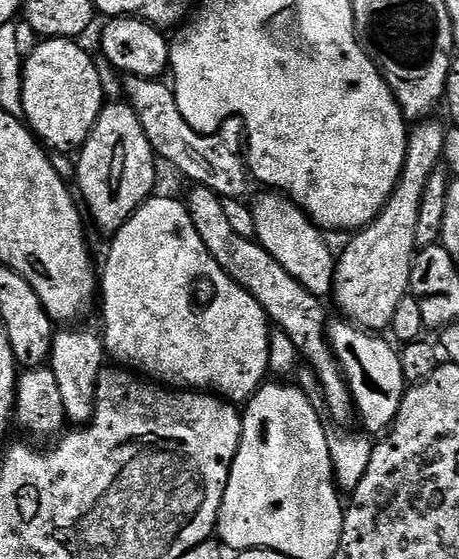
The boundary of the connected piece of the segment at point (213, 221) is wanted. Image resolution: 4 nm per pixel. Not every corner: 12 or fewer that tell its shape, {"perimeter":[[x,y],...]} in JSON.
{"perimeter":[[217,192],[185,206],[205,249],[316,373],[326,413],[354,420],[324,300],[255,239],[233,231]]}

